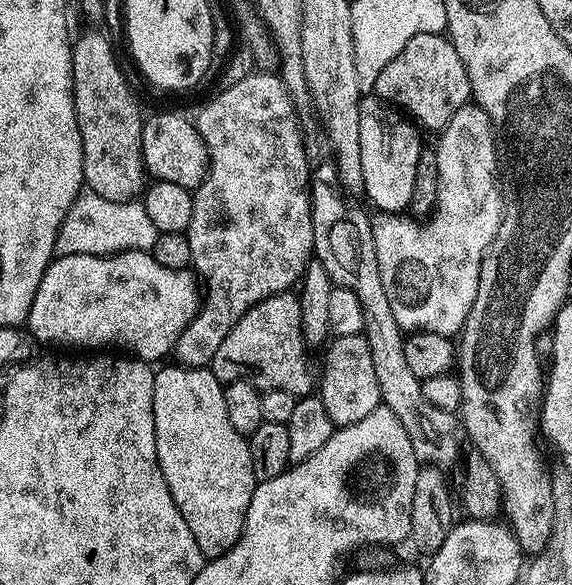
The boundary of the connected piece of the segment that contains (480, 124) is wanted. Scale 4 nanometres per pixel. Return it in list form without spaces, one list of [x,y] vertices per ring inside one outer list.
[[[468,105],[457,109],[447,126],[438,132],[439,143],[434,144],[437,155],[437,169],[439,170],[439,188],[436,191],[436,203],[426,221],[420,221],[407,213],[379,213],[371,220],[373,229],[373,245],[377,249],[377,269],[381,269],[381,285],[385,285],[385,297],[389,297],[389,309],[393,309],[393,317],[397,317],[397,325],[404,333],[417,331],[428,331],[429,333],[441,333],[448,337],[455,337],[460,334],[469,317],[469,309],[473,309],[473,301],[477,301],[477,281],[481,273],[483,255],[487,246],[493,241],[497,229],[501,225],[503,216],[503,196],[500,184],[497,182],[497,152],[495,149],[495,137],[491,122],[486,113],[478,105]]]

